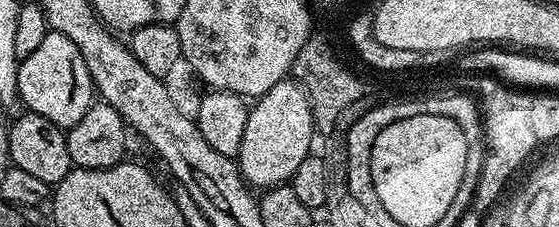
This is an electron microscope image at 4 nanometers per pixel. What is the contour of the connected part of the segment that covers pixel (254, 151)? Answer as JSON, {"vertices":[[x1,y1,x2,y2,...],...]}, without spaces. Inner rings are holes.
{"vertices":[[282,79,269,93,250,104,245,121,245,137,237,156,239,172,252,188,270,189,286,184,297,173,297,165,312,154,311,134,316,134,311,102,298,82]]}

